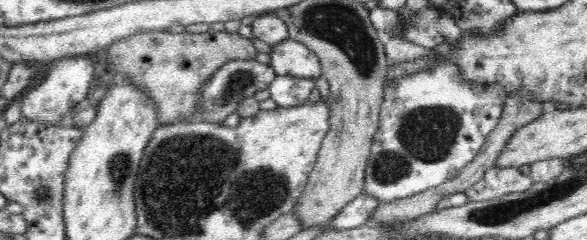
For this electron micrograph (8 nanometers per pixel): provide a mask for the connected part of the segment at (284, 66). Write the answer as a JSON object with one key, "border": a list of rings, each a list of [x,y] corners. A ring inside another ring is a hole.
{"border":[[[288,38],[272,45],[271,50],[270,65],[277,75],[313,80],[322,75],[317,55],[300,41]]]}

